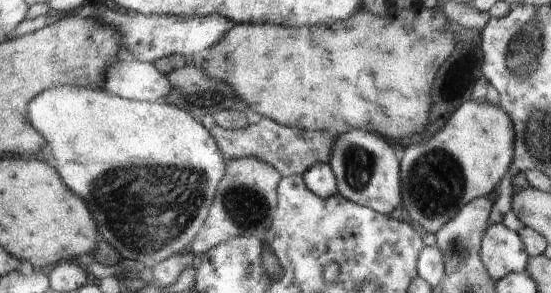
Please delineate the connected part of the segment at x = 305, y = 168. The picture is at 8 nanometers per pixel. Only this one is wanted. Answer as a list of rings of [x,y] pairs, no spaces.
[[[259,120],[257,124],[249,124],[239,130],[224,129],[217,124],[211,132],[219,143],[223,158],[228,161],[236,158],[255,157],[263,159],[274,166],[283,177],[301,175],[309,172],[318,163],[330,161],[333,138],[327,132],[307,132],[307,130],[293,130],[287,126],[279,126],[273,120]]]

